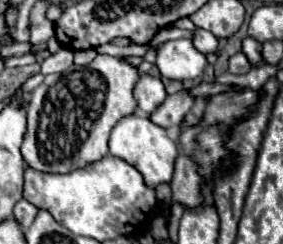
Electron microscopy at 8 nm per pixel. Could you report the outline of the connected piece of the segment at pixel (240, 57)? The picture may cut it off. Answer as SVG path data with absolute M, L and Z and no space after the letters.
M235 53L231 59L229 59L229 71L235 73L235 75L245 75L253 69L253 65L249 63L249 59L245 57L245 53Z

